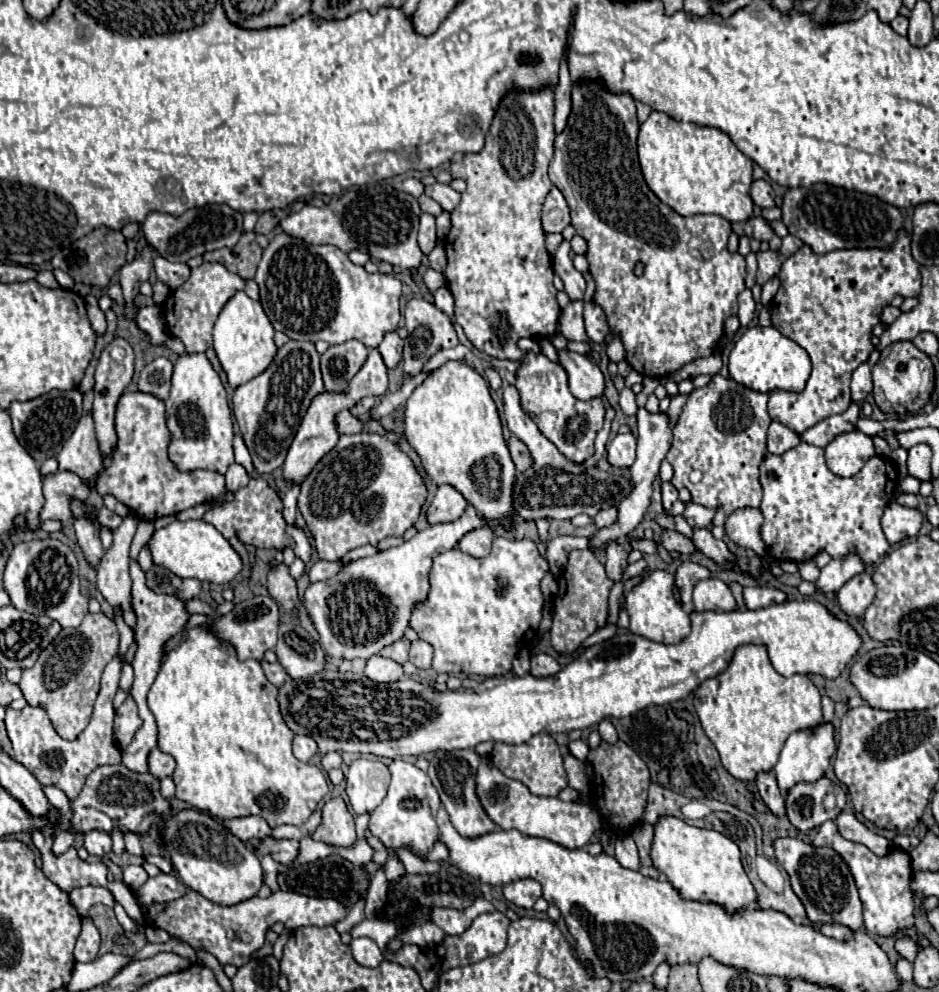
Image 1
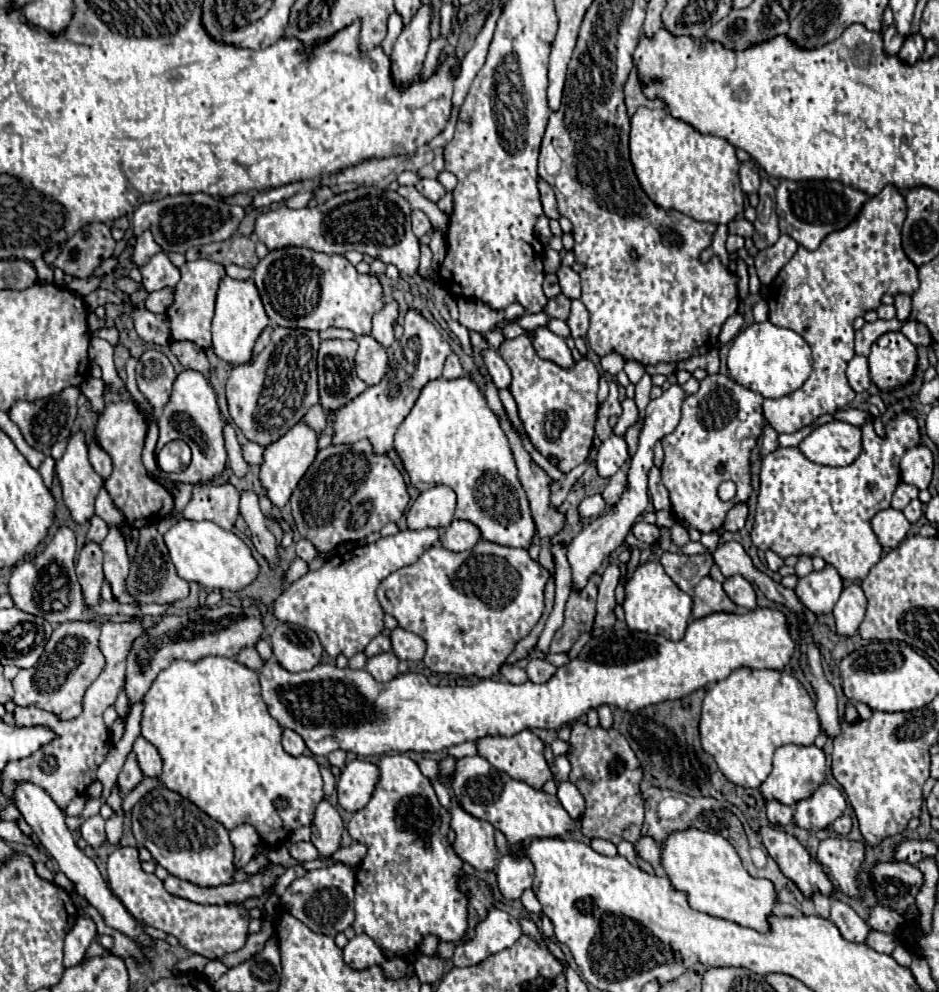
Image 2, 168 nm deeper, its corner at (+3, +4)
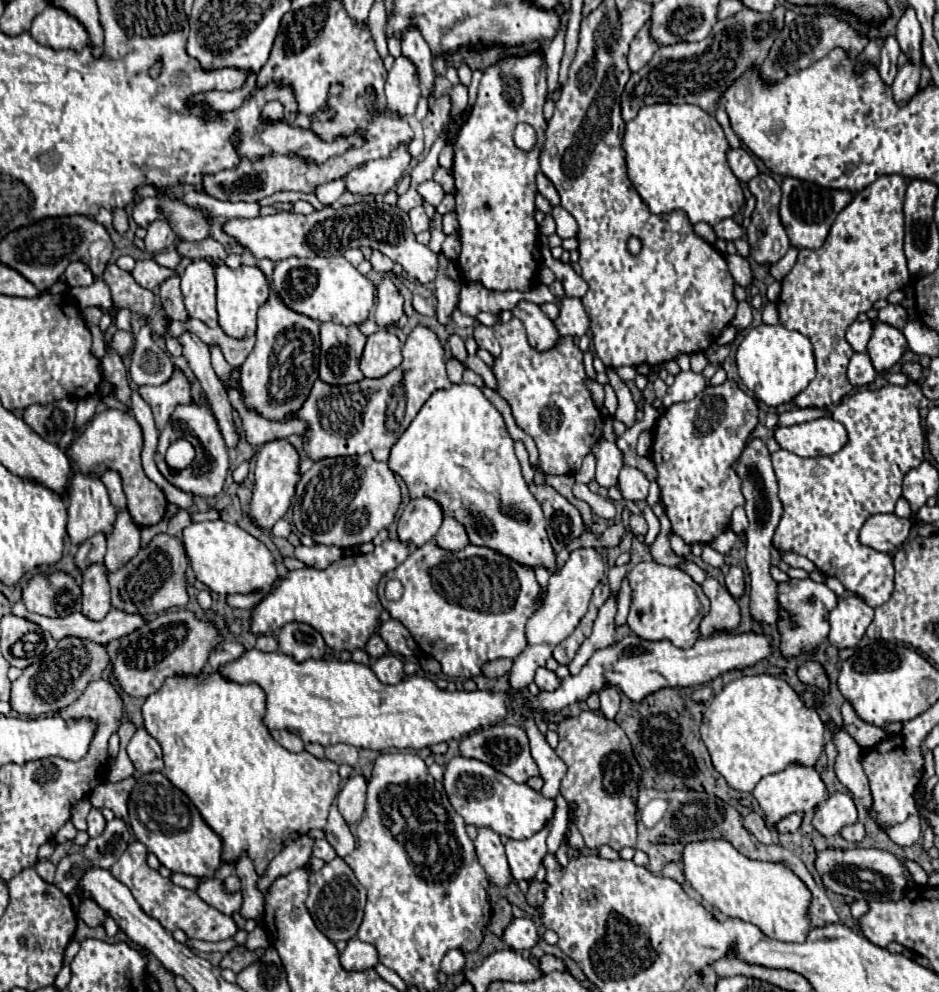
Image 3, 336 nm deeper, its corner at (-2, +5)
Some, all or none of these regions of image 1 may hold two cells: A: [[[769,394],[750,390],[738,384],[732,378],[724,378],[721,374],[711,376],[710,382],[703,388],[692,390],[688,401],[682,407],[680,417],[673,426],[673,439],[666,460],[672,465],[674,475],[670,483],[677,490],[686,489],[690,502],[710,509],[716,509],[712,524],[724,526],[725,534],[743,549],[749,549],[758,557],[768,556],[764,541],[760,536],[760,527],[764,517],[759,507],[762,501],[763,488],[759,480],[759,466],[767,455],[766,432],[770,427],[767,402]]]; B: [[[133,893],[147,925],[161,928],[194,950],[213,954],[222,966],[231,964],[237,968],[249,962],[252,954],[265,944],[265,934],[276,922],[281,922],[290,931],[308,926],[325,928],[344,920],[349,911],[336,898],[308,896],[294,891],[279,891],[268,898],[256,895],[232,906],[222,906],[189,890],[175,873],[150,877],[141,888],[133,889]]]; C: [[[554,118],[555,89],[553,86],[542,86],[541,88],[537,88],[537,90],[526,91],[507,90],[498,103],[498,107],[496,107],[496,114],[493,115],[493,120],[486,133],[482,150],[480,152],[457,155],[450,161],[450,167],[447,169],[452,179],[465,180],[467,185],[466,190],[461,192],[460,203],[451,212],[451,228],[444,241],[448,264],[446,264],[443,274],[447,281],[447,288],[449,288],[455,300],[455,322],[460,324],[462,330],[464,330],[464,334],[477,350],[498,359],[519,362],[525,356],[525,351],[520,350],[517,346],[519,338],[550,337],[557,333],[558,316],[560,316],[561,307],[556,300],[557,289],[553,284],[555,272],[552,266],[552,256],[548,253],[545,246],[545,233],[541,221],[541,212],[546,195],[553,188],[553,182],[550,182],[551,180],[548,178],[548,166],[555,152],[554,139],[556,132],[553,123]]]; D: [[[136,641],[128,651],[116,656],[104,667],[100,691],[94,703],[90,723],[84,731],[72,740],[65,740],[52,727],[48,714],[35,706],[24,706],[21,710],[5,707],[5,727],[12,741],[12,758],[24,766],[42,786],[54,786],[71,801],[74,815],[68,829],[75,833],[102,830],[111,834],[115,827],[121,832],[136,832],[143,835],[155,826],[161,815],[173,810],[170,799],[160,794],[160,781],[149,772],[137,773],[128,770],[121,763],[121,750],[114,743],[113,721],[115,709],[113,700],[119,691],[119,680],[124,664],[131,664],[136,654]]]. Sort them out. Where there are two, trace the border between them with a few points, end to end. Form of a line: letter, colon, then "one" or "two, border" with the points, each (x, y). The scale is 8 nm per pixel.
A: two, border (758, 508), (747, 506), (736, 509), (725, 520), (725, 526)
B: two, border (188, 889), (176, 899), (153, 901), (141, 907)
C: one
D: two, border (121, 763), (99, 765), (86, 778), (81, 790), (71, 801)

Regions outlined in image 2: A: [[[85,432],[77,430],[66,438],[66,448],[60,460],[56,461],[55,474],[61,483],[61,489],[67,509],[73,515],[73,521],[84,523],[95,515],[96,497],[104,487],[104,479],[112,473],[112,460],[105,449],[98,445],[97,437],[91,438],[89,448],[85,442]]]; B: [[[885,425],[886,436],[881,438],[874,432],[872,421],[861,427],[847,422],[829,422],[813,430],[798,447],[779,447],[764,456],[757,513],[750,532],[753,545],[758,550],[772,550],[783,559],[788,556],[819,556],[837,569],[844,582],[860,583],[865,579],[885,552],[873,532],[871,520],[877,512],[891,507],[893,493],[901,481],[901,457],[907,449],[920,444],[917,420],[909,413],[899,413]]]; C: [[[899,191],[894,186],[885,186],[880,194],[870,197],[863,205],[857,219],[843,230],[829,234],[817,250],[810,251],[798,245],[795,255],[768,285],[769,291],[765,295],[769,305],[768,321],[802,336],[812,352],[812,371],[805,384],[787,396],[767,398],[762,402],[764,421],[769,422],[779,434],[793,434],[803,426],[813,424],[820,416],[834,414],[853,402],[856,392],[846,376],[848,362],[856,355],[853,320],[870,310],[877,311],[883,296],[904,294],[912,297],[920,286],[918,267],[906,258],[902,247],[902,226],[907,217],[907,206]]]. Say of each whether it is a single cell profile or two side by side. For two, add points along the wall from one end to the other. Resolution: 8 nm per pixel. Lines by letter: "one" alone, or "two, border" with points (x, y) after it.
A: two, border (88, 448), (87, 457), (90, 465), (104, 478)
B: two, border (860, 427), (860, 452), (847, 465), (832, 466), (816, 463), (803, 454), (798, 447)
C: one

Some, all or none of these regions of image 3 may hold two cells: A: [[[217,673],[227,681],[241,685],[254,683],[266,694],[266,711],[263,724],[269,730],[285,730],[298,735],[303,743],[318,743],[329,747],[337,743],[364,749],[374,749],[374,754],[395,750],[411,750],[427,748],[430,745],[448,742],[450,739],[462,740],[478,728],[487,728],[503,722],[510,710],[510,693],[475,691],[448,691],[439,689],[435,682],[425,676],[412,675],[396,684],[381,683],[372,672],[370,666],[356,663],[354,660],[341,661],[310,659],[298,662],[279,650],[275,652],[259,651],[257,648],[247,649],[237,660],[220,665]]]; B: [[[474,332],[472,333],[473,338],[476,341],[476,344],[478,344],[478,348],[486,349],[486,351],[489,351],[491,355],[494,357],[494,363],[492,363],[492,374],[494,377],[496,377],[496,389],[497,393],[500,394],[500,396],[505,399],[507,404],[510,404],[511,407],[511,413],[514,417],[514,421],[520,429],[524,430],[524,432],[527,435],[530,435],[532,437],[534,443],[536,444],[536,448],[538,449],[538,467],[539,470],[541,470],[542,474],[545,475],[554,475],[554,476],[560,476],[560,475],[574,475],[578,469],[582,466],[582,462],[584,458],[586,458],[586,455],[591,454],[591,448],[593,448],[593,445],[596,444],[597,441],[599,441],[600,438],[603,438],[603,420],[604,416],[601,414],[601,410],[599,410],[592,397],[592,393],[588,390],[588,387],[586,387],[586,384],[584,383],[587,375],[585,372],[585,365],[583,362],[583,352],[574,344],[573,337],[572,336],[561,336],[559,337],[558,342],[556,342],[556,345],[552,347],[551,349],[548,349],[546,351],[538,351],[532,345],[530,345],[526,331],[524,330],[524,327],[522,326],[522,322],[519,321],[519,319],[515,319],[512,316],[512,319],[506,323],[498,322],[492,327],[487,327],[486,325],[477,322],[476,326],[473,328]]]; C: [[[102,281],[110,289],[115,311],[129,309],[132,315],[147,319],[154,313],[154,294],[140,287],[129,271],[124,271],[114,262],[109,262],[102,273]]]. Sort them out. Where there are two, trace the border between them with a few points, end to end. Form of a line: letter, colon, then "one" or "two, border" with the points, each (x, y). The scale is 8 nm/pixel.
A: one
B: two, border (491, 327), (493, 337), (499, 345), (498, 354), (494, 357)
C: one

